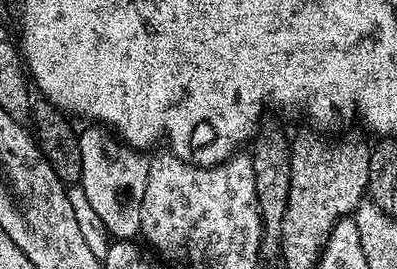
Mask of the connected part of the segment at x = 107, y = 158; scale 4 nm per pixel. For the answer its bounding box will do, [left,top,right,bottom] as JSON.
[79,124,149,240]

